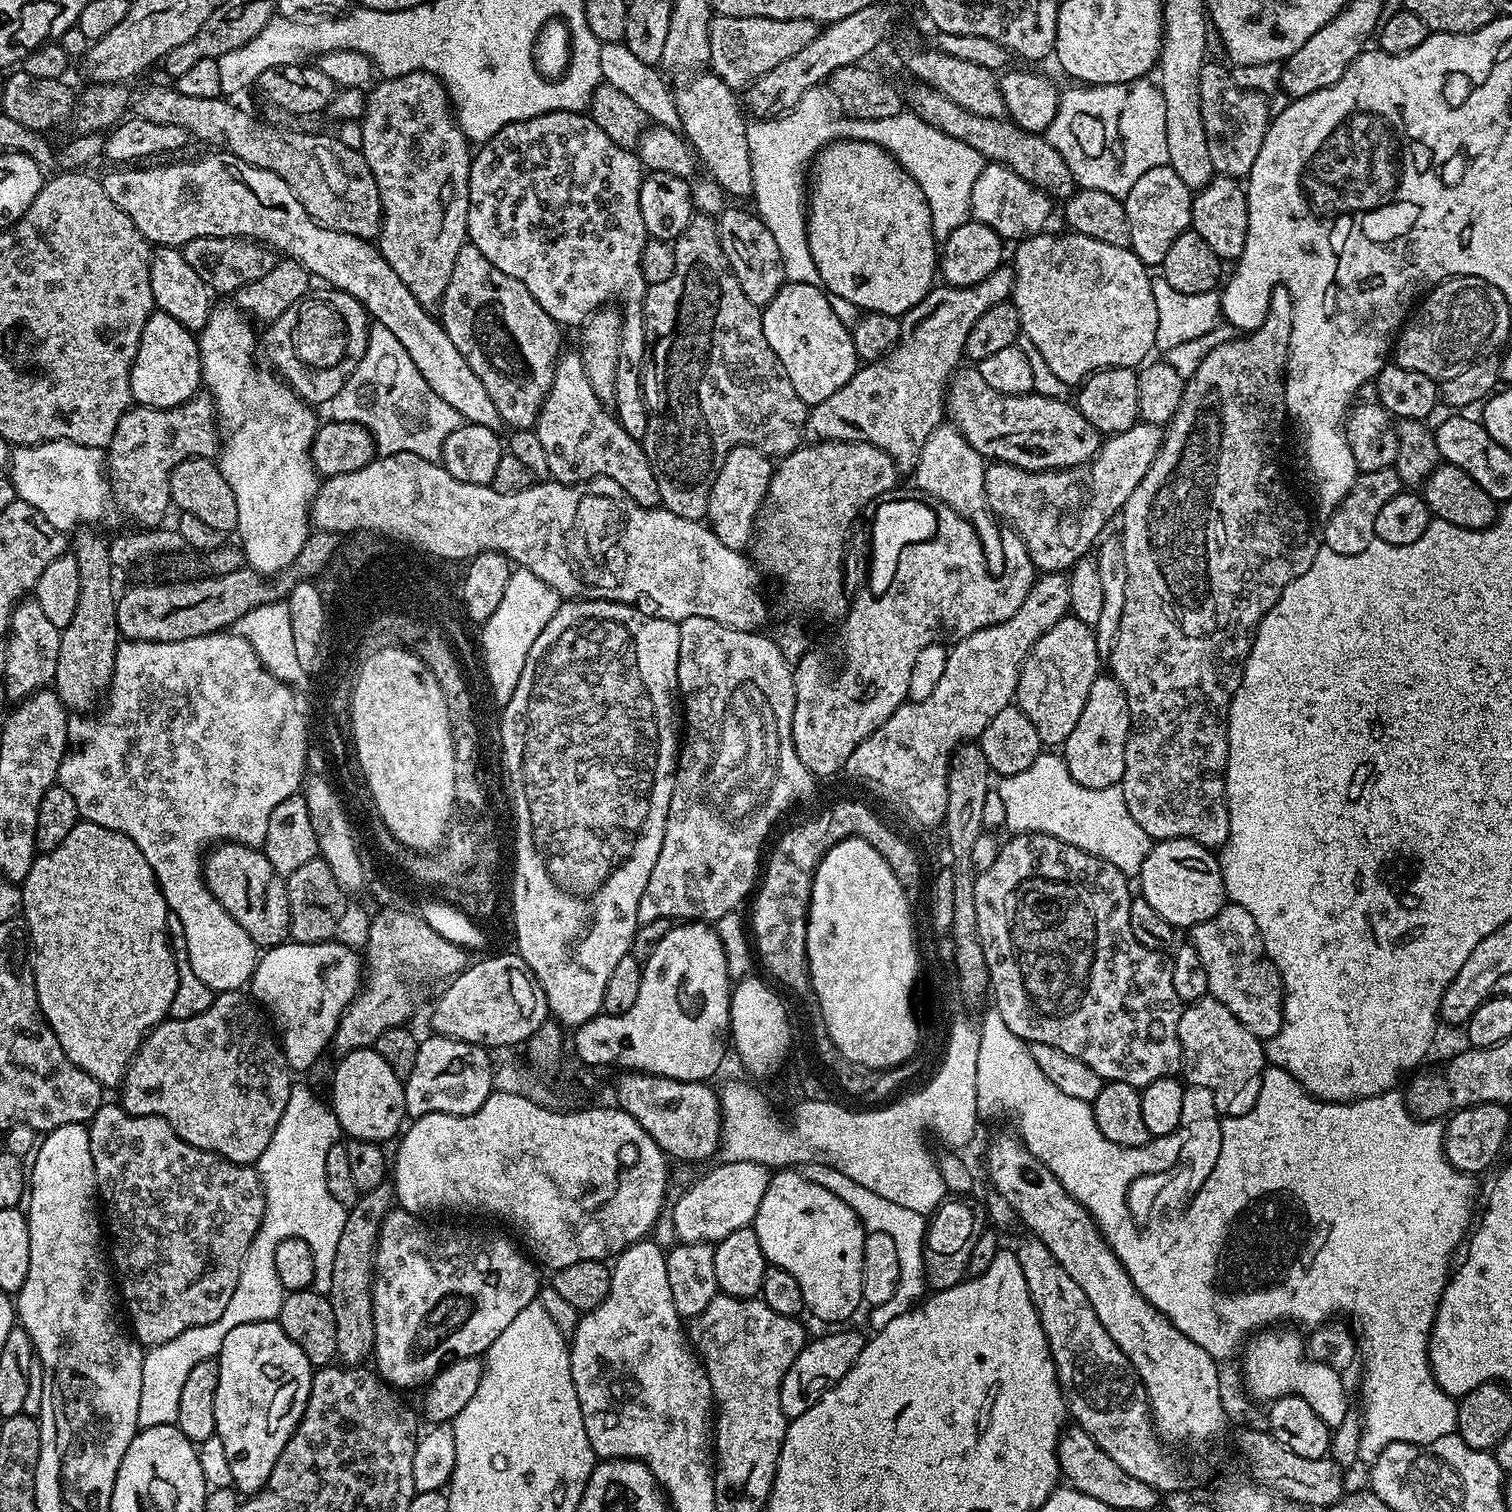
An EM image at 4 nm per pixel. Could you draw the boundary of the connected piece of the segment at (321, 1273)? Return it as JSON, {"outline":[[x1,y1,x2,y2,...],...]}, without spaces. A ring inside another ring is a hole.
{"outline":[[296,1082,290,1090,286,1110,282,1110,278,1130,274,1130,274,1138,270,1138,270,1146,262,1150,259,1160,254,1165,264,1187,264,1214,258,1234,251,1243,252,1254,266,1254,266,1244,268,1244,270,1234,283,1236,284,1239,302,1238,314,1254,315,1291,325,1294,330,1290,330,1274,334,1270,334,1253,338,1250,338,1238,342,1238,342,1226,348,1217,346,1209,338,1202,338,1198,330,1194,330,1189,326,1186,326,1154,330,1154,330,1146,337,1144,341,1136,340,1123,331,1107,325,1101,323,1104,306,1085]]}

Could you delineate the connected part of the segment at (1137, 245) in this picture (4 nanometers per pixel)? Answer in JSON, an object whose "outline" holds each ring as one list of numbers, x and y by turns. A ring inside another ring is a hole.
{"outline":[[1167,164,1146,170,1146,174,1130,186,1128,195,1123,197,1126,218,1130,222,1130,247,1143,264,1163,265,1166,250,1170,250,1174,238,1191,229,1193,195,1193,189,1188,188]]}

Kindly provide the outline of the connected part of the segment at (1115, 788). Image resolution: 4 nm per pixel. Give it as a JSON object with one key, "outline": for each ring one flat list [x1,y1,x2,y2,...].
{"outline":[[1041,752,1026,770,1022,770,1020,774,1003,777,998,783,1000,784,997,784,996,790,1002,797,1006,813,1005,827,1010,828,1011,833,1036,832,1056,837,1068,845,1078,846,1079,849,1110,862,1129,878,1135,877,1136,874,1126,868,1124,860,1136,860,1136,866,1140,869,1146,854,1152,849,1152,837,1146,834,1142,826,1139,826,1138,822,1131,817,1130,810,1126,807,1125,795,1122,794,1119,784,1111,784,1109,787,1102,788,1082,786,1074,781,1059,753]]}

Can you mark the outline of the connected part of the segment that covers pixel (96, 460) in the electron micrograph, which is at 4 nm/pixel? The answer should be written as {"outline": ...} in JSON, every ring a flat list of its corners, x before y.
{"outline":[[65,440,16,446,10,452,10,475,17,497,34,506,50,526,65,534,81,526,96,526,107,514,108,504,110,508,106,456,98,448]]}

